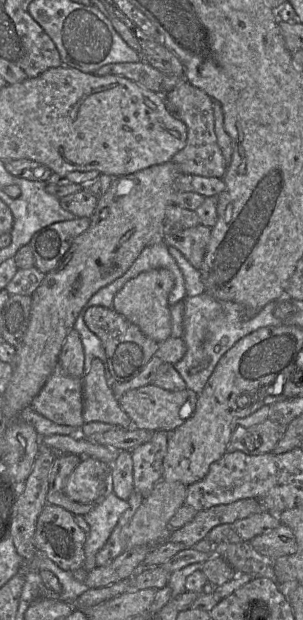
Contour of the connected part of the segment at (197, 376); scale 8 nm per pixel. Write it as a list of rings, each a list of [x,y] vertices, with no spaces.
[[[207,293],[194,297],[186,297],[184,299],[184,332],[182,338],[186,344],[187,350],[183,358],[174,364],[174,367],[185,381],[187,389],[193,390],[195,393],[200,394],[221,357],[237,341],[260,328],[271,326],[271,320],[268,318],[268,311],[274,310],[274,308],[275,302],[268,303],[251,317],[245,313],[244,307],[241,304],[230,301],[219,301]]]

